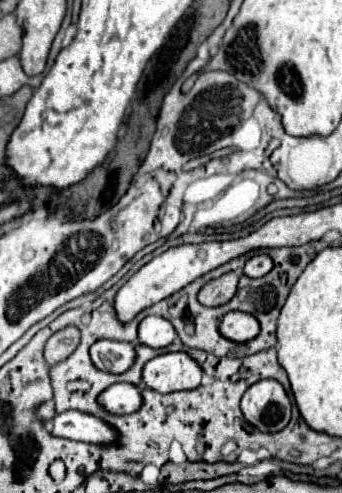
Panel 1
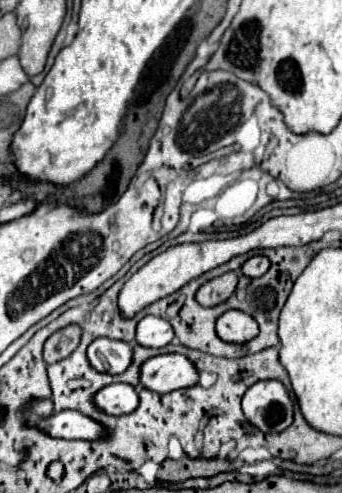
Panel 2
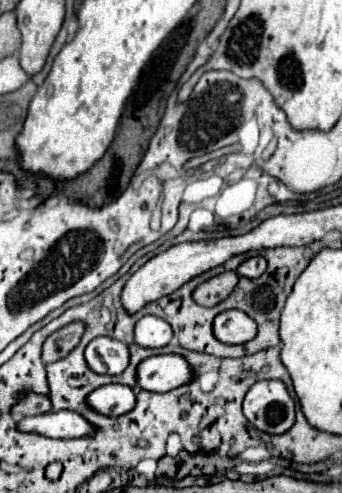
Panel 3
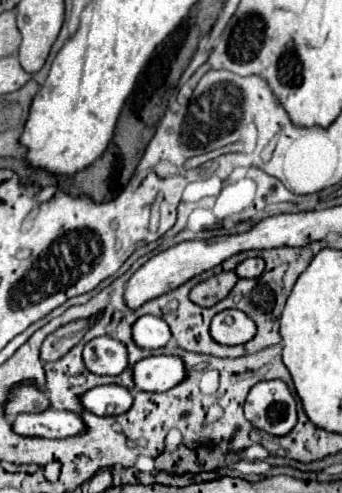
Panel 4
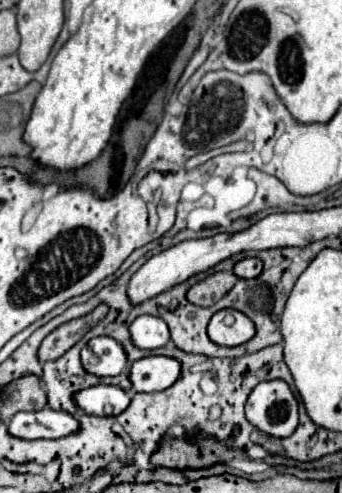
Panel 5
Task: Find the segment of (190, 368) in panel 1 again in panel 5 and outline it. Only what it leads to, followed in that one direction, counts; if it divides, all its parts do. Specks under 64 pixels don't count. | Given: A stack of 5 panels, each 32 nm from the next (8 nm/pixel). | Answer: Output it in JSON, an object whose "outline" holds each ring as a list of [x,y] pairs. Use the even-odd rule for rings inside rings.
{"outline":[[[146,356],[132,362],[128,372],[136,392],[162,392],[180,378],[180,362],[168,356]]]}

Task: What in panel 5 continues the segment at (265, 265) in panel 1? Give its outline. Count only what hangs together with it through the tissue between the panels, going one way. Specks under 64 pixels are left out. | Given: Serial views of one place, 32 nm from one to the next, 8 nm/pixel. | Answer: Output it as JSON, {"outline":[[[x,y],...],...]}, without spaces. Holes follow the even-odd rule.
{"outline":[[[246,258],[234,266],[234,274],[238,278],[256,278],[256,276],[260,276],[262,268],[264,266],[262,266],[260,258]]]}

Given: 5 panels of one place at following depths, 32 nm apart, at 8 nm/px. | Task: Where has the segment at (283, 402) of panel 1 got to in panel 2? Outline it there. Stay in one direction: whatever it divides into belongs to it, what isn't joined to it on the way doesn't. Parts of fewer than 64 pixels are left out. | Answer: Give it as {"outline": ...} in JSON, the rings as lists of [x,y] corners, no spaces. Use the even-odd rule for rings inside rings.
{"outline":[[[260,380],[242,398],[246,420],[262,432],[282,432],[292,424],[294,406],[278,380]]]}

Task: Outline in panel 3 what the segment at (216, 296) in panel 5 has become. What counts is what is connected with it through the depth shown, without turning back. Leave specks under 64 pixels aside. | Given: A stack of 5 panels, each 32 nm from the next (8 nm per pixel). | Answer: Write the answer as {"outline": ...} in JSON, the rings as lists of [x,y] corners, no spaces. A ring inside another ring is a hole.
{"outline":[[[224,272],[220,276],[214,276],[214,278],[206,280],[204,284],[200,284],[194,290],[192,298],[200,306],[216,306],[232,294],[232,288],[236,288],[236,284],[238,284],[238,274],[236,272]]]}

